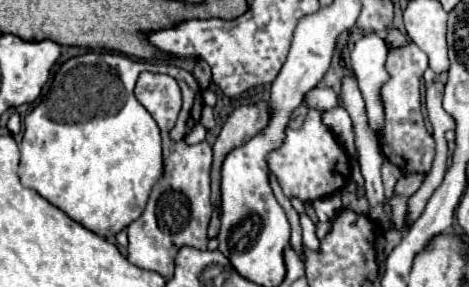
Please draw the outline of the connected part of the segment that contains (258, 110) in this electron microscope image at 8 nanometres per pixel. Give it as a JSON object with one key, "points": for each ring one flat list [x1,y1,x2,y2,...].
{"points":[[260,103,260,105,250,105,250,107,238,107,228,121,224,123,216,143,214,143,214,163,212,163,212,205,214,205,214,213,212,213,212,221,210,221,210,237,218,235,218,227,220,227,220,167,224,157,228,155,228,151,240,147,246,143,246,139,250,139,252,135,256,135,258,131,262,131,266,127,268,121,268,105]]}

